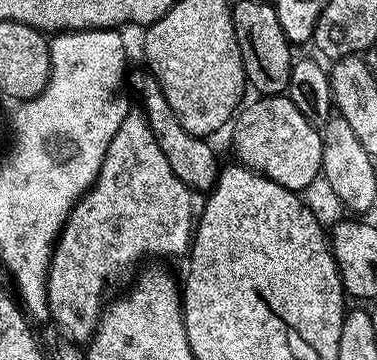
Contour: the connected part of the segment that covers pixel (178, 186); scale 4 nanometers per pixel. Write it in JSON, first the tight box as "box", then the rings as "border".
{"box":[48,113,194,341],"border":[[[129,113],[122,121],[118,133],[106,149],[102,169],[92,186],[80,196],[72,207],[64,230],[60,232],[52,252],[52,262],[48,264],[48,308],[52,314],[51,322],[57,323],[72,341],[91,340],[100,322],[100,312],[105,306],[104,294],[108,286],[119,275],[124,275],[139,259],[147,255],[184,255],[190,251],[194,234],[194,211],[192,215],[193,192],[170,169],[148,120],[140,113]]]}

